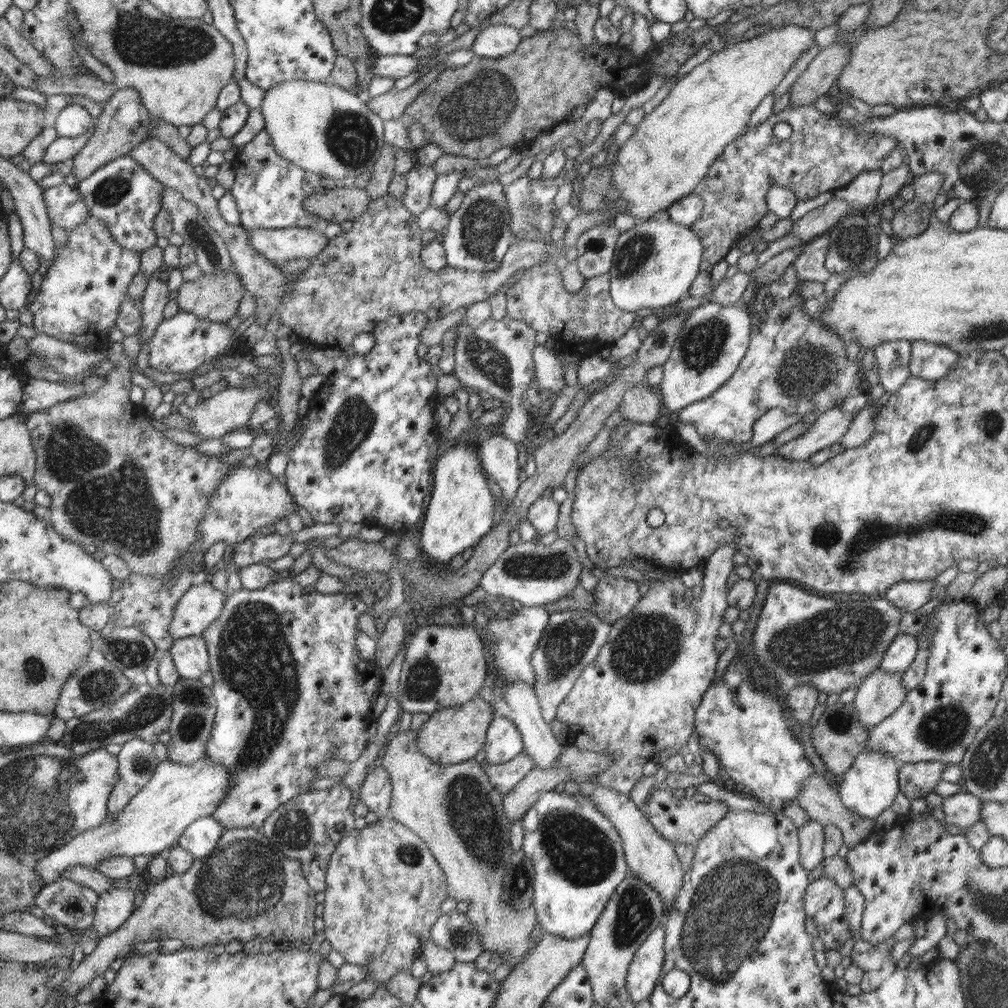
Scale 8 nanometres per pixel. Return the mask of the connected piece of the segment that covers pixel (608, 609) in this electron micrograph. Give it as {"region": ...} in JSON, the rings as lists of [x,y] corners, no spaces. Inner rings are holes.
{"region":[[[607,576],[598,580],[596,590],[592,592],[595,606],[591,612],[610,624],[618,618],[628,616],[642,599],[640,588],[634,580]]]}

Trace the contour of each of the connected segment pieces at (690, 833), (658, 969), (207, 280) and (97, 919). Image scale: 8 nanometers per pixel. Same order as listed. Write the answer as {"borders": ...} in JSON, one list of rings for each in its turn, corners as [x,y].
{"borders":[[[[656,784],[646,804],[646,818],[649,819],[652,827],[664,835],[663,837],[671,843],[696,844],[710,828],[717,825],[719,820],[732,808],[723,801],[706,800],[698,802],[690,797],[676,798],[672,796],[673,790],[668,786]]],[[[664,922],[658,925],[638,947],[629,966],[626,990],[635,1002],[649,998],[662,974],[665,957]]],[[[234,271],[209,275],[203,273],[196,280],[184,281],[178,288],[180,311],[190,311],[198,318],[226,323],[238,312],[238,305],[246,290]]],[[[117,889],[99,895],[91,928],[100,937],[118,930],[134,912],[137,899],[132,889]]]]}

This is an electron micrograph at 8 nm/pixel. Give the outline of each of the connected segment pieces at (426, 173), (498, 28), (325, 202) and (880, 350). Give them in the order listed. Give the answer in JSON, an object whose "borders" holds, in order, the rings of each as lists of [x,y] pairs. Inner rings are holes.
{"borders":[[[[420,164],[414,165],[405,174],[407,187],[401,202],[414,218],[418,218],[431,206],[432,187],[436,177],[433,167]]],[[[488,24],[475,38],[471,50],[482,58],[500,58],[514,52],[522,36],[519,30],[502,24]]],[[[351,184],[341,188],[330,185],[322,194],[318,192],[304,200],[302,208],[318,221],[342,224],[358,219],[370,202],[371,198],[365,189]]],[[[909,340],[881,342],[873,348],[878,362],[880,384],[885,392],[895,393],[911,375],[908,365],[912,356],[912,345]]]]}

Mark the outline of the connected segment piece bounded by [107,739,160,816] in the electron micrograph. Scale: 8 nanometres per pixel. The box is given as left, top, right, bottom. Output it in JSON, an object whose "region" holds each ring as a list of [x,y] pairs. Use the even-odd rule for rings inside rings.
{"region":[[[132,739],[122,745],[117,754],[118,778],[107,798],[107,812],[116,816],[127,802],[152,778],[158,763],[153,744]]]}

